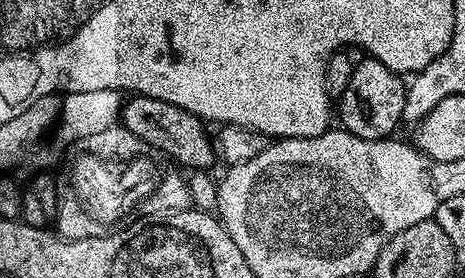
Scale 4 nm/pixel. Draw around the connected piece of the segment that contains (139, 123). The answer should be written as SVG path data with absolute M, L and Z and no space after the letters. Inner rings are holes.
M130 95L125 98L122 106L120 124L136 139L142 141L143 146L155 149L182 165L187 165L187 170L202 171L207 168L206 156L212 151L212 141L206 138L207 126L199 117L184 111L184 107L176 107L172 103L164 103L164 99L139 97Z

